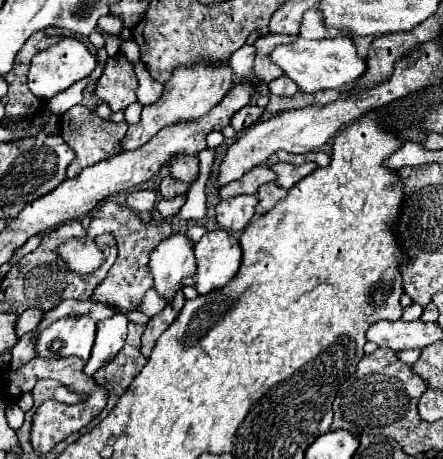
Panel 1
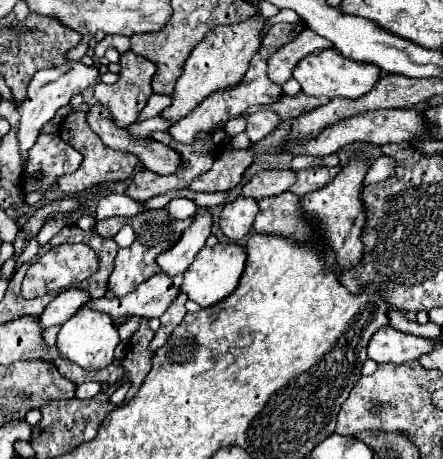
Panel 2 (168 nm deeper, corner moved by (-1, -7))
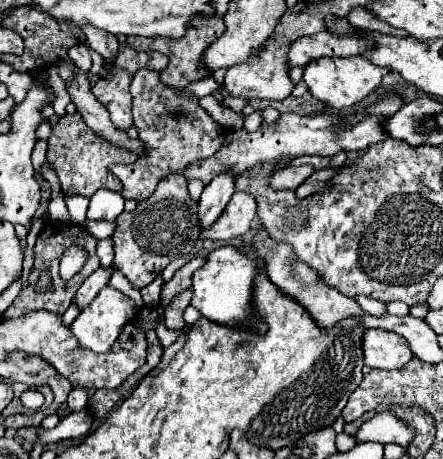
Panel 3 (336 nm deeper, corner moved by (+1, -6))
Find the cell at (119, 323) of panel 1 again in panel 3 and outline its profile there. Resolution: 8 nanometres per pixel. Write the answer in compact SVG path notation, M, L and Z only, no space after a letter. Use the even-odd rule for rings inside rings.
M72 389L68 395L68 405L72 411L82 411L88 405L88 395L84 389Z

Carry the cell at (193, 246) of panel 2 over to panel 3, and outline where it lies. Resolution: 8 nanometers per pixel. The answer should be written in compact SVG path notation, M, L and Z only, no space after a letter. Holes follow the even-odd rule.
M220 173L216 175L216 179L212 179L212 183L208 183L204 187L204 193L198 201L198 211L200 211L200 223L202 229L208 229L224 211L224 207L228 205L230 197L234 195L234 175L228 173Z

